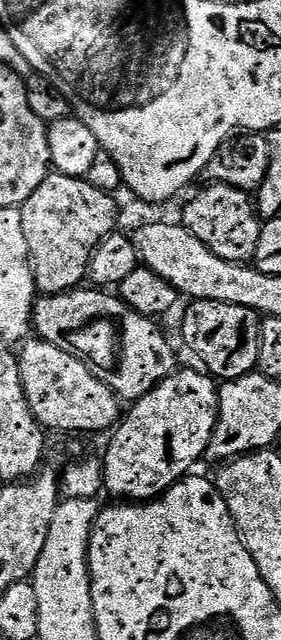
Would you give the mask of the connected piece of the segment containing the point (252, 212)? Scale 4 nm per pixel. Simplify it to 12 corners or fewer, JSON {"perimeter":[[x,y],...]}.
{"perimeter":[[207,188],[181,222],[216,257],[249,264],[263,224],[247,192]]}

